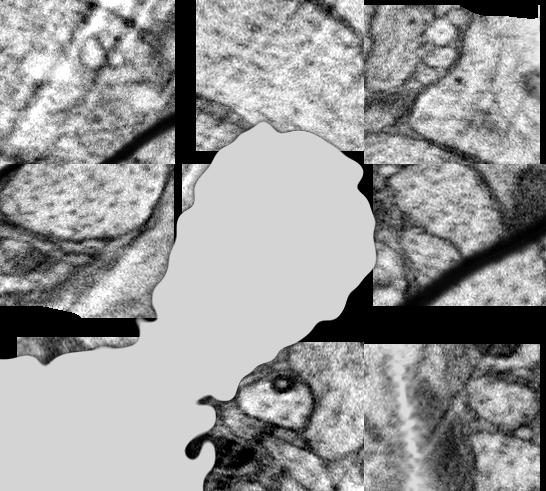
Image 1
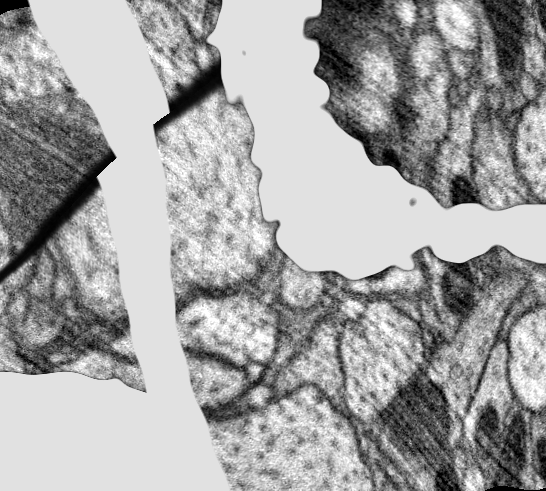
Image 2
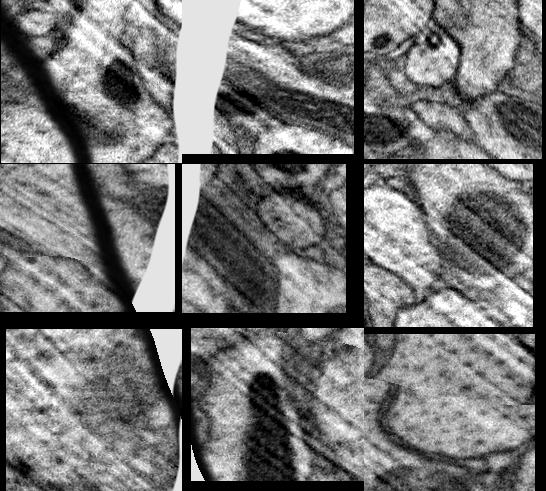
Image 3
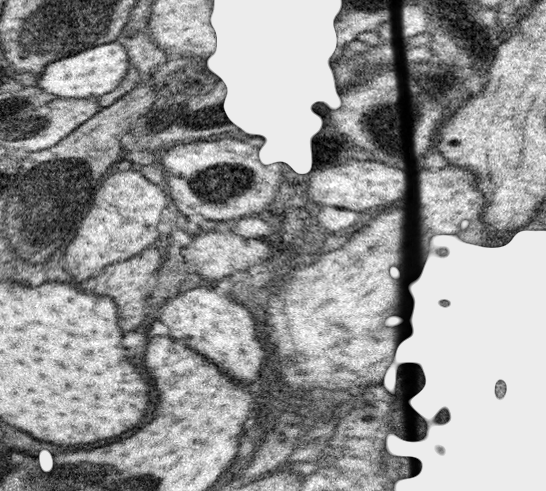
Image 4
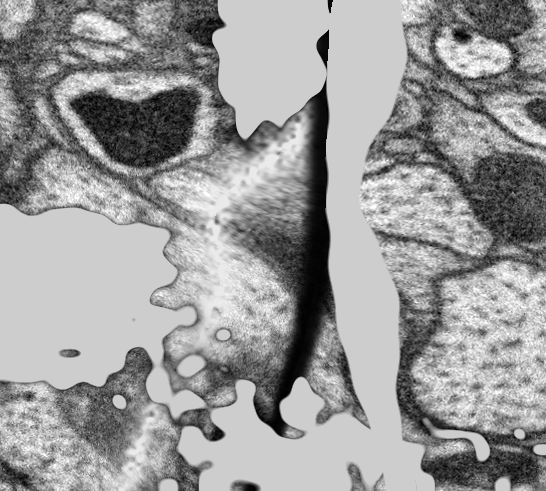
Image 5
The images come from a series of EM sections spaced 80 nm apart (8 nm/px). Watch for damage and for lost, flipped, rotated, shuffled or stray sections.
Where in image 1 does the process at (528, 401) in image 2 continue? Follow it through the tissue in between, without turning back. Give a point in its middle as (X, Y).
(280, 399)

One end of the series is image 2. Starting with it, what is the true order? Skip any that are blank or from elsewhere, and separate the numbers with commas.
2, 4, 5, 3, 1

